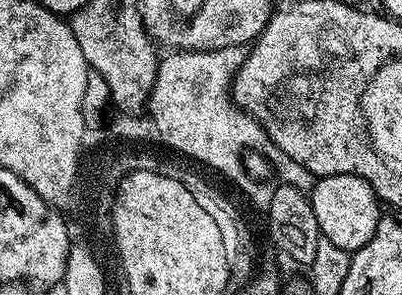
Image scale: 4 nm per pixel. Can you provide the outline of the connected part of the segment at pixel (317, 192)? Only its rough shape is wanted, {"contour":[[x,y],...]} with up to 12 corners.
{"contour":[[361,176],[309,192],[322,236],[354,253],[374,238],[381,201]]}

